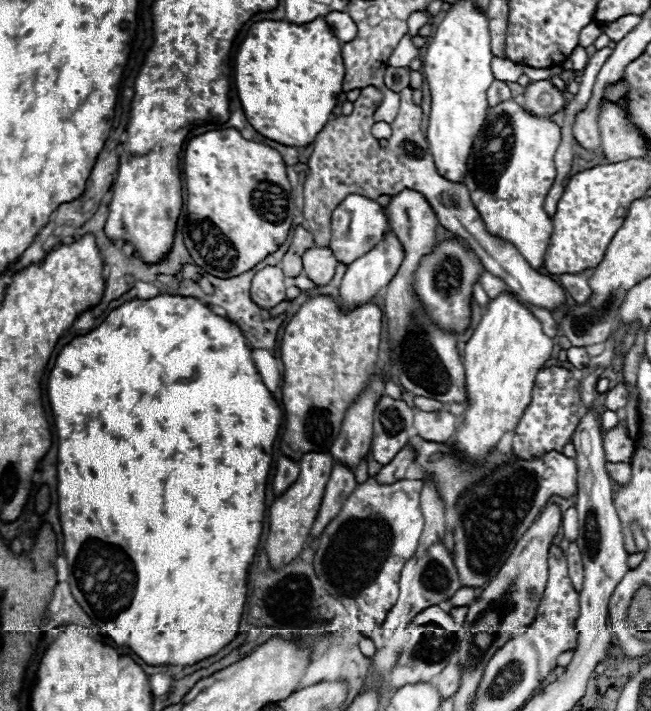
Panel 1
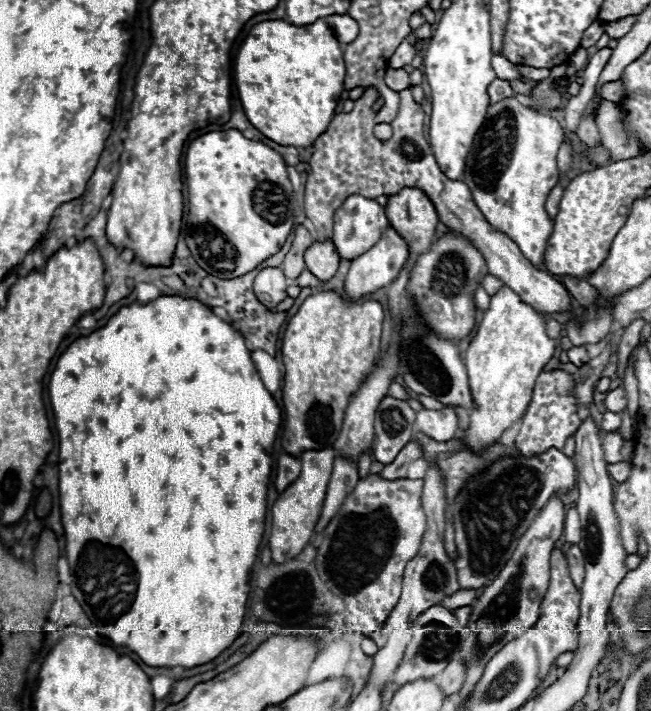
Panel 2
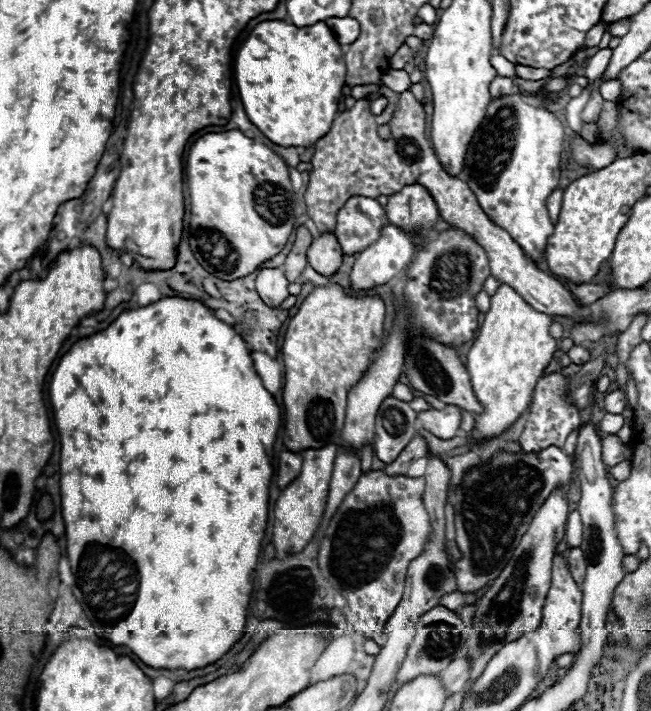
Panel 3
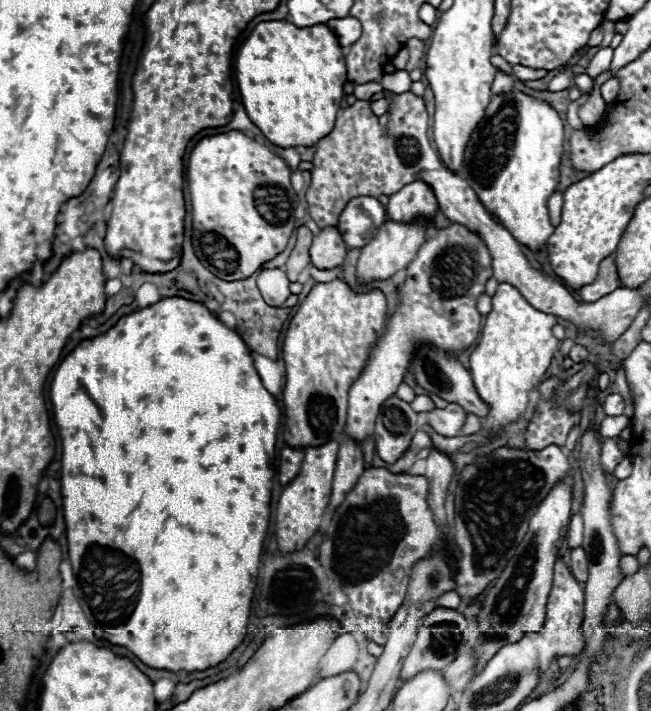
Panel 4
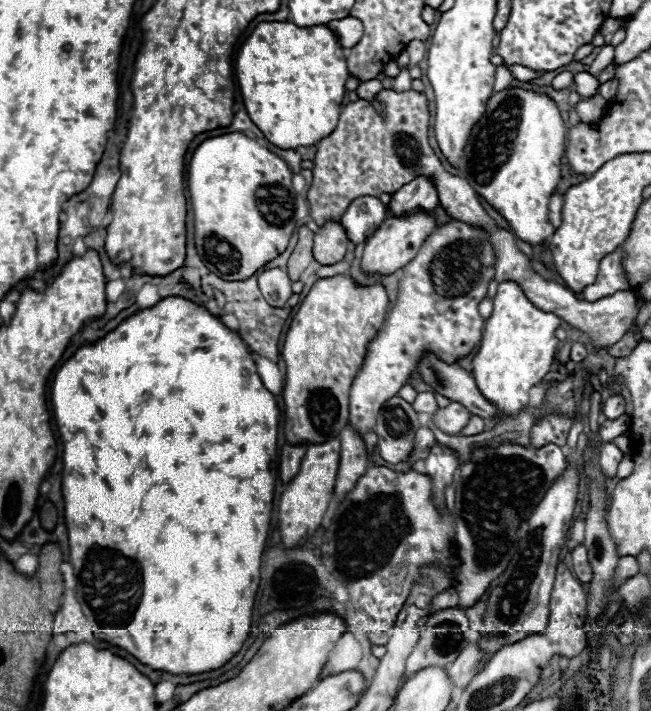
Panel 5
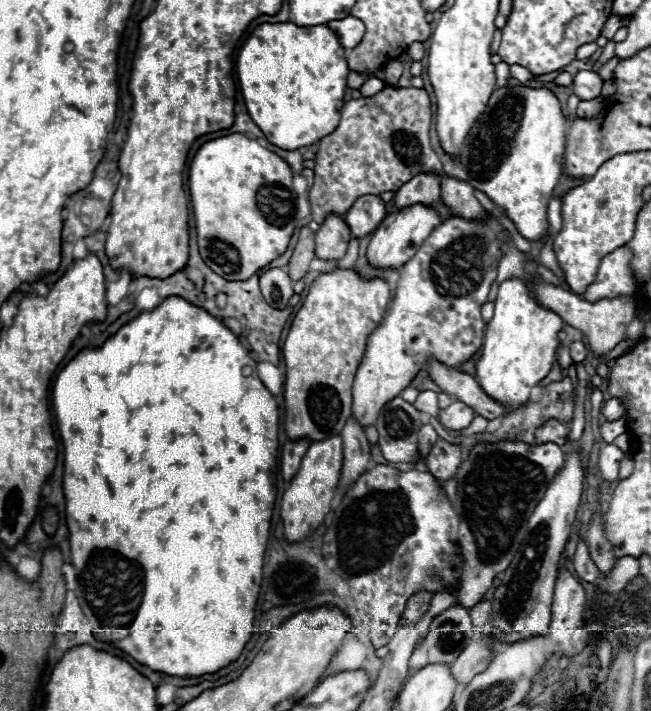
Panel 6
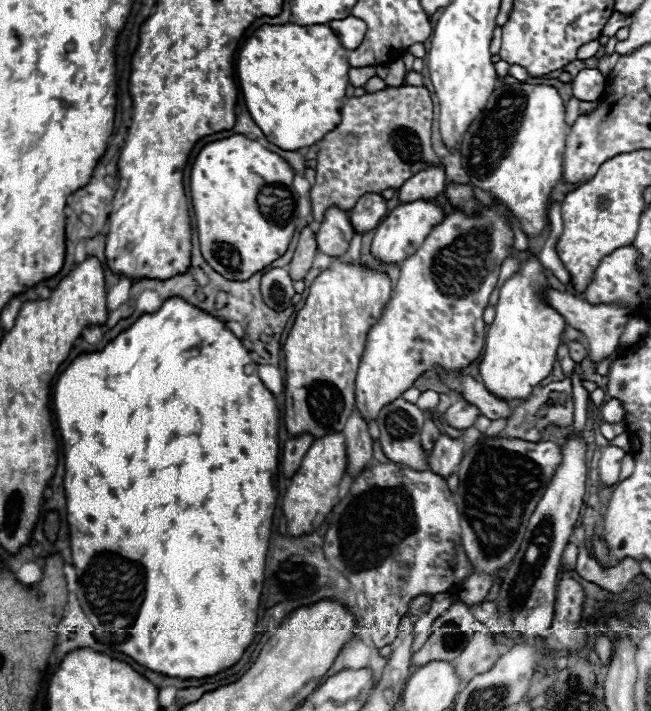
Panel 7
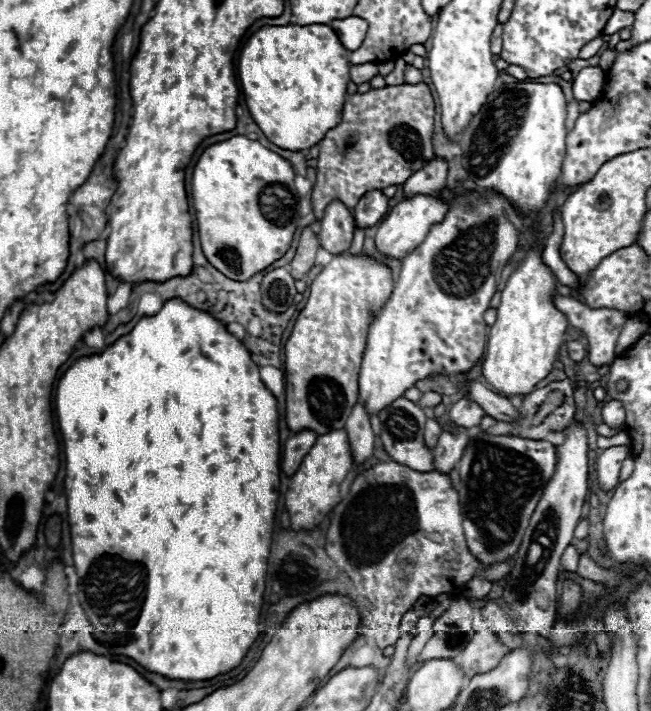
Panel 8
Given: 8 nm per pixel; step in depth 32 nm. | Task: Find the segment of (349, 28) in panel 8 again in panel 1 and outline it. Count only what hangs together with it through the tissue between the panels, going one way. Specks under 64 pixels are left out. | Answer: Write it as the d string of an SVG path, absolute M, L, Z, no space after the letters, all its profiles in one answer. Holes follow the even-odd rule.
M330 12L324 16L324 20L328 22L328 26L332 28L332 32L336 34L336 38L340 38L340 42L350 42L356 36L356 24L354 20L346 14L346 12Z

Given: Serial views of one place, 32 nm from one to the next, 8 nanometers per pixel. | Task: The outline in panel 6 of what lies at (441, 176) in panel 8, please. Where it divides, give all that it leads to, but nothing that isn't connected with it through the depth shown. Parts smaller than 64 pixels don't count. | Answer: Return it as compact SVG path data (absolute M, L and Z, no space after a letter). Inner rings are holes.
M418 174L394 194L394 208L402 210L414 204L434 206L440 200L440 178L436 174Z

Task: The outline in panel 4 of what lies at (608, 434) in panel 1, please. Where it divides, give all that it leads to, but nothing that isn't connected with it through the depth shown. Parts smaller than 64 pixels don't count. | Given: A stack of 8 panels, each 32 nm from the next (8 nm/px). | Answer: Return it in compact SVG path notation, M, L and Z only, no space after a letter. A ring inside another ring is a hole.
M606 438L606 440L602 442L602 452L600 452L600 462L602 462L604 470L606 470L608 474L612 474L614 468L618 466L618 462L622 462L622 460L624 460L624 452L622 452L622 448L618 446L616 438Z

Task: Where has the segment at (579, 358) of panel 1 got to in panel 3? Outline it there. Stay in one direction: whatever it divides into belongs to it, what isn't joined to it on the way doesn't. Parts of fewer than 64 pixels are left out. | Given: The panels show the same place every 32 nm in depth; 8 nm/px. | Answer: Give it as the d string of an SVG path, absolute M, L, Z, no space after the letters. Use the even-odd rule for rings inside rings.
M572 346L572 348L568 350L568 356L570 356L572 364L578 364L578 366L590 360L590 354L588 354L588 350L586 350L586 348L582 348L582 346Z

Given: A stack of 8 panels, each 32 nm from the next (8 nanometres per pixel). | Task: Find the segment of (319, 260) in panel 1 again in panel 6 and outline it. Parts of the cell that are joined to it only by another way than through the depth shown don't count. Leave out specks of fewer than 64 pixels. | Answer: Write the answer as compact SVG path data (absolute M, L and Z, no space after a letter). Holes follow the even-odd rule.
M328 216L326 222L314 236L316 258L322 260L340 260L346 254L350 242L350 230L344 224L342 216Z

